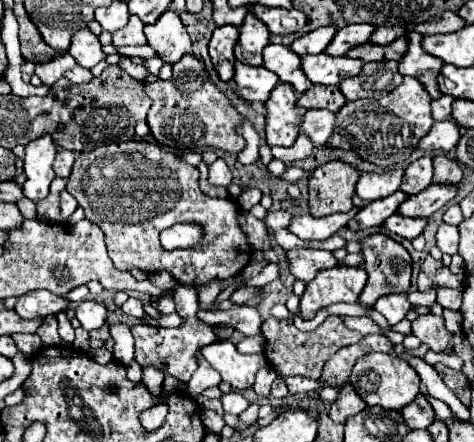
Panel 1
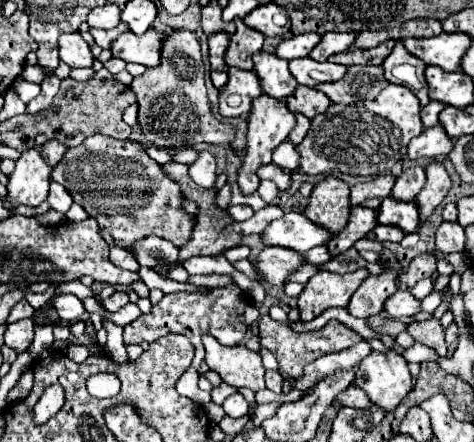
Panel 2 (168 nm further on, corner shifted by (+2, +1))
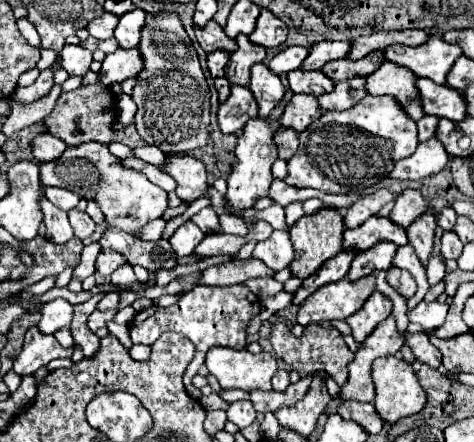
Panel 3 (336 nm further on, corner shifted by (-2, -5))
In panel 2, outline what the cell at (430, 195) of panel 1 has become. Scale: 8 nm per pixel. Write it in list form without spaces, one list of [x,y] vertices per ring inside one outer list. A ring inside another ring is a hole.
[[[392,197],[384,199],[378,213],[376,213],[378,225],[394,225],[402,229],[404,233],[412,233],[418,229],[418,209],[414,203],[404,201],[392,201]]]

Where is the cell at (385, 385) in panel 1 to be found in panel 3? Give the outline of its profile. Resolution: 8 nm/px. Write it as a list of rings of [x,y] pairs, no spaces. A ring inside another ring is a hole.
[[[380,357],[372,363],[372,381],[376,387],[376,397],[374,397],[374,407],[378,411],[378,415],[386,421],[386,423],[396,423],[402,417],[414,415],[418,411],[424,409],[426,403],[426,393],[420,387],[414,369],[400,357]]]

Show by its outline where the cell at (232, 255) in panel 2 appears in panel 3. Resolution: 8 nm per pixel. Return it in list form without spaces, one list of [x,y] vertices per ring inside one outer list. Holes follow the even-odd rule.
[[[288,229],[282,231],[272,231],[272,235],[264,241],[258,241],[254,247],[252,257],[262,259],[270,269],[280,271],[284,267],[288,267],[288,263],[292,263],[292,259],[296,257],[296,251],[292,247]]]

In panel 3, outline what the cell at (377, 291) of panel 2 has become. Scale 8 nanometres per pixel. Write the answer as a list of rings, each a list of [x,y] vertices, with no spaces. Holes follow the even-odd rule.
[[[374,291],[366,299],[364,307],[356,315],[350,315],[346,319],[346,323],[352,327],[354,339],[356,341],[364,341],[374,331],[374,327],[382,319],[386,319],[390,313],[392,313],[392,301],[386,295],[382,295],[380,291]]]

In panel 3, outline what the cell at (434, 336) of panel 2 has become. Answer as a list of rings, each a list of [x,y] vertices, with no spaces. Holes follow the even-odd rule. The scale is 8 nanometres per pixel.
[[[408,333],[406,335],[406,343],[410,345],[416,361],[426,363],[430,367],[438,367],[442,363],[442,355],[440,351],[430,343],[426,333]]]

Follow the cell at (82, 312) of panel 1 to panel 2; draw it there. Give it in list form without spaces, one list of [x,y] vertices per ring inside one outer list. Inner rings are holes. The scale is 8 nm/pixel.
[[[58,295],[58,297],[54,297],[52,307],[58,311],[58,317],[66,323],[72,323],[86,313],[82,301],[76,295]]]

